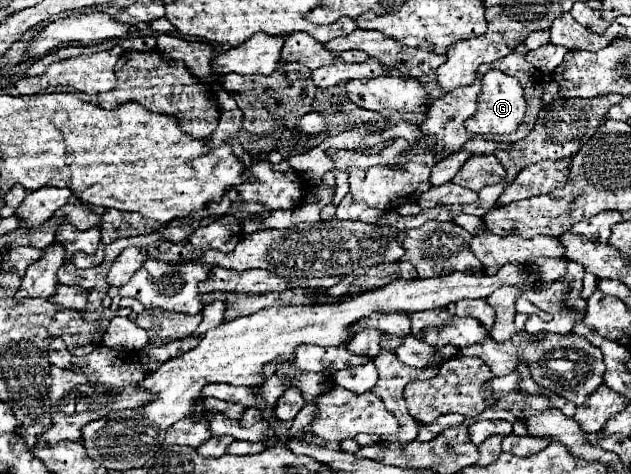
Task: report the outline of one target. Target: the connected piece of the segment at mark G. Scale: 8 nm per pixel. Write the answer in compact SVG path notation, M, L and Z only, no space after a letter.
M494 69L482 77L478 111L464 121L464 127L466 131L476 135L508 135L524 121L524 111L526 111L526 101L524 101L524 91L520 81L516 77L510 77Z

